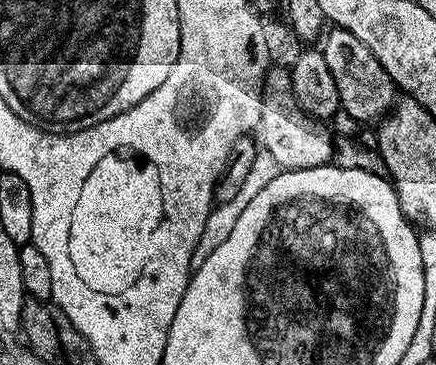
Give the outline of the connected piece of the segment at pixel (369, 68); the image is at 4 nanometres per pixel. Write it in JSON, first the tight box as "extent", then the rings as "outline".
{"extent":[322,27,398,123],"outline":[[[339,27],[329,28],[326,36],[323,38],[323,43],[322,52],[325,57],[326,66],[329,67],[330,73],[334,77],[334,82],[337,83],[340,109],[344,113],[345,111],[348,112],[356,121],[366,121],[362,123],[379,122],[393,108],[394,102],[398,97],[398,90],[393,85],[390,75],[386,75],[382,63],[378,63],[374,51],[370,51],[370,47],[366,47],[366,43],[362,43],[362,39],[354,39],[354,35],[350,35],[350,31]]]}

